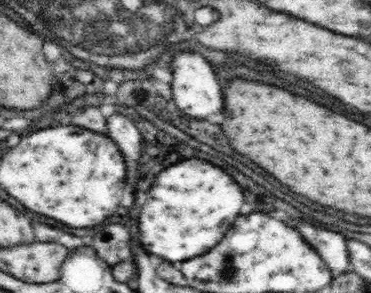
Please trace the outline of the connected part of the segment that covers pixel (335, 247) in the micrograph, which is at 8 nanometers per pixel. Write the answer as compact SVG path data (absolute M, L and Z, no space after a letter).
M300 221L296 229L300 229L304 239L322 255L322 259L326 261L330 269L338 271L338 275L352 270L348 249L346 249L346 239L342 235L326 231L326 229L318 229L314 225L306 225Z

